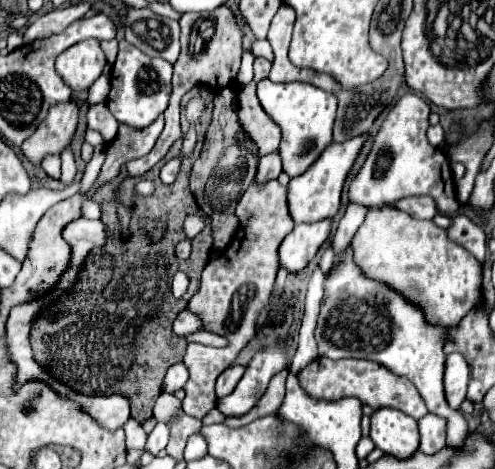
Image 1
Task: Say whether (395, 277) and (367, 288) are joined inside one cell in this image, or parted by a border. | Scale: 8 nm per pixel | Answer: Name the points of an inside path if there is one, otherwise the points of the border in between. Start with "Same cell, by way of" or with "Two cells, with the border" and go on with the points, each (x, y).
Two cells, with the border (351, 246), (354, 250), (356, 265), (370, 279), (386, 283), (386, 285), (401, 293), (406, 299), (419, 305), (423, 308), (431, 322), (451, 326)

